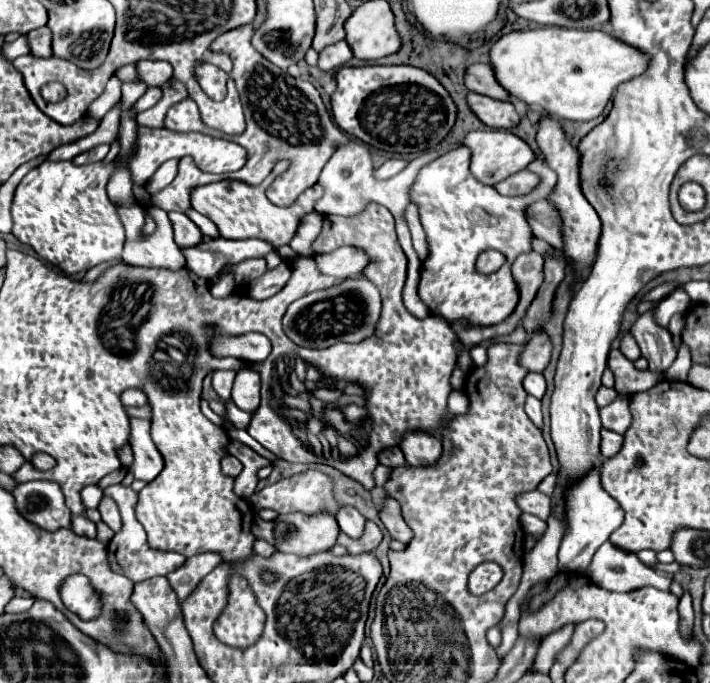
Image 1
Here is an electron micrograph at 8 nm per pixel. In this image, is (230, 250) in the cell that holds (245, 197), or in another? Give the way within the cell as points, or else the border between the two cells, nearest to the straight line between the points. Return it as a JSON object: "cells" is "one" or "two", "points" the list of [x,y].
{"cells":"two","points":[[220,237],[231,240],[244,240],[253,238],[265,239],[268,240],[268,243],[272,243],[272,245],[275,245],[276,249]]}

